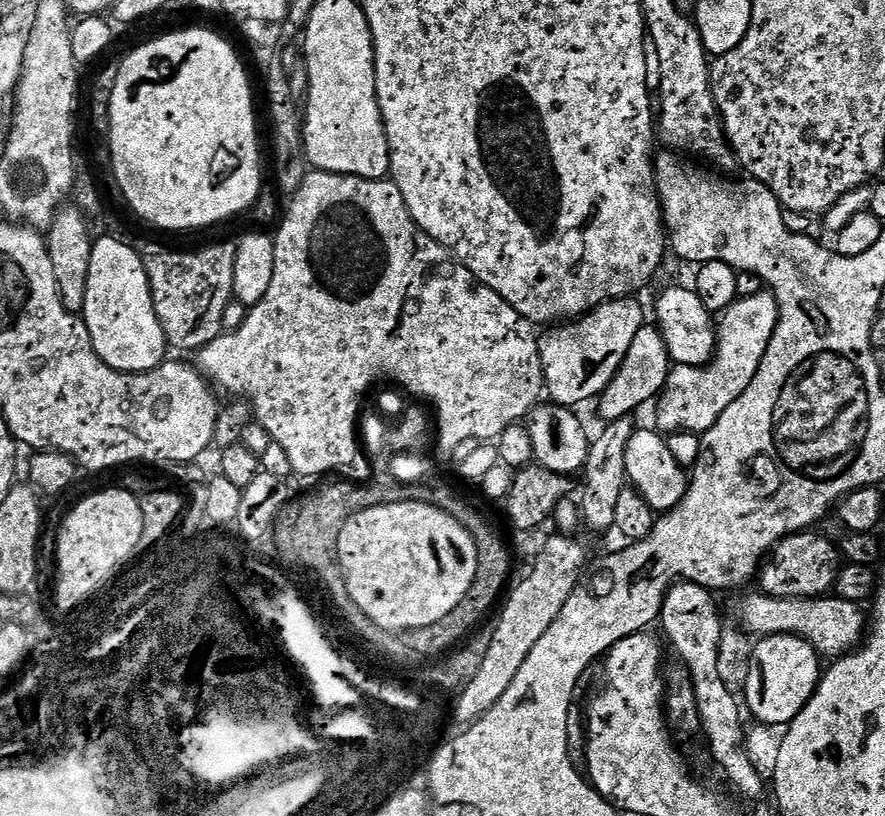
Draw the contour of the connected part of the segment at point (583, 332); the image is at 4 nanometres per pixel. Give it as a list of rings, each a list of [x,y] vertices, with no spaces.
[[[636,298],[607,300],[571,321],[552,326],[538,340],[538,364],[544,374],[547,395],[561,406],[595,401],[618,374],[634,334],[645,327],[644,308]]]

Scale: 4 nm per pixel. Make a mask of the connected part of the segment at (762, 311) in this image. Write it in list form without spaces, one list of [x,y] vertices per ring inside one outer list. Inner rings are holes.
[[[771,291],[756,292],[753,296],[741,295],[725,312],[719,317],[716,329],[716,351],[711,360],[703,368],[695,368],[689,364],[673,367],[668,374],[668,380],[664,383],[664,391],[658,397],[656,408],[655,427],[661,433],[673,434],[679,432],[691,432],[703,434],[718,422],[722,410],[730,406],[730,402],[737,400],[749,386],[761,375],[760,363],[764,355],[769,355],[770,345],[778,331],[781,323],[780,304],[776,301]]]

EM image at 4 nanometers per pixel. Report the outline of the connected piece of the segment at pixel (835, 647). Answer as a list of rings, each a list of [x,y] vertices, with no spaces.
[[[757,594],[748,596],[741,602],[738,620],[753,637],[797,636],[805,640],[816,651],[817,656],[839,658],[861,647],[862,637],[866,632],[866,620],[864,624],[860,608],[857,601],[843,600],[835,594],[798,598],[774,598]]]

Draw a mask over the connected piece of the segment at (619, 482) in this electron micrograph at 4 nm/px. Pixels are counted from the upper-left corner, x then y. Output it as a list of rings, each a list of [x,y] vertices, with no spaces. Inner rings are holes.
[[[624,417],[609,421],[602,434],[591,443],[588,458],[585,464],[584,488],[582,500],[580,499],[580,513],[585,525],[600,532],[612,530],[615,525],[616,507],[620,495],[628,484],[628,471],[626,470],[626,446],[636,429],[633,417]]]

